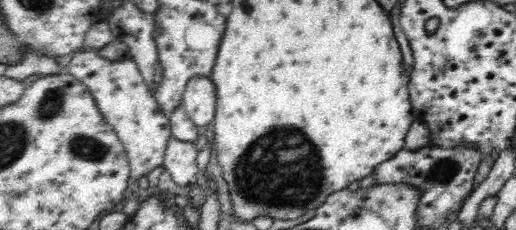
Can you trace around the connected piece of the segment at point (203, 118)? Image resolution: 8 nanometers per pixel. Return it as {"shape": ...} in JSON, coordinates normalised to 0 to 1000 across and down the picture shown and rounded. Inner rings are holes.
{"shape":[[[378,330],[360,361],[353,452],[380,548],[413,530],[419,443],[419,378],[407,330]]]}

